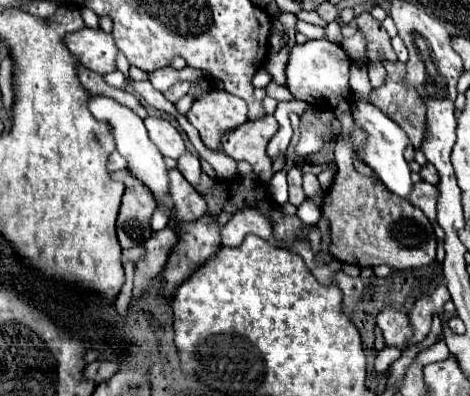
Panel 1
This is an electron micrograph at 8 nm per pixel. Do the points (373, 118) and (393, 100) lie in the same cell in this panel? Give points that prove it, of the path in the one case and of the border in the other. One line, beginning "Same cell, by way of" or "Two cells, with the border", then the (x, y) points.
Two cells, with the border (369, 102), (378, 107), (387, 117), (396, 121), (397, 125), (409, 136), (409, 144), (404, 154), (408, 163)

